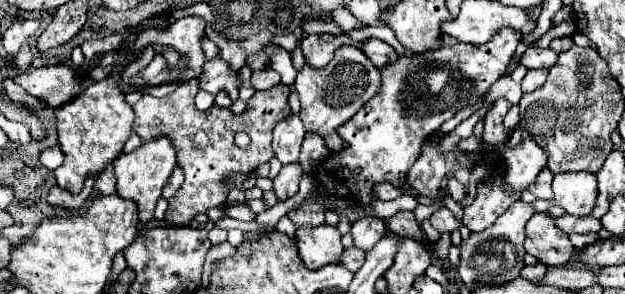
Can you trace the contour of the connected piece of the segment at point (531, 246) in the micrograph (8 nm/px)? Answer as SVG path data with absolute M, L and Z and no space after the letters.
M536 213L526 225L526 233L526 251L548 267L566 267L572 261L576 249L570 243L570 237L554 225L552 215Z

